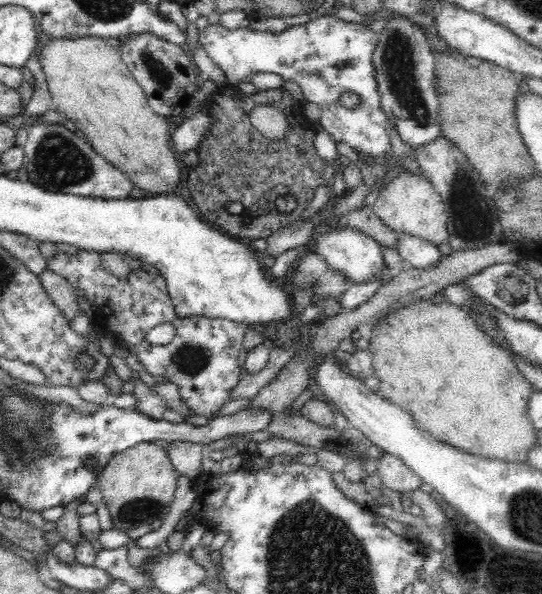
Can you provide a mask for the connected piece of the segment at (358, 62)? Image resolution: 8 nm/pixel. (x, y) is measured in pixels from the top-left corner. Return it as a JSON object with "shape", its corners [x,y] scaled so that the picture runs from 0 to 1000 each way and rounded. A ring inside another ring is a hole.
{"shape":[[[614,27],[583,30],[570,37],[570,45],[539,44],[520,54],[465,54],[458,47],[446,47],[430,54],[417,52],[406,40],[387,42],[367,61],[365,71],[376,79],[386,96],[410,118],[417,143],[435,145],[450,135],[459,135],[469,125],[498,121],[517,126],[522,135],[542,135],[554,145],[554,152],[565,170],[587,177],[592,195],[592,210],[620,239],[646,246],[659,259],[672,259],[679,266],[718,266],[727,258],[720,231],[716,231],[718,202],[705,184],[705,160],[697,155],[697,133],[692,130],[688,108],[690,88],[699,77],[699,57],[690,57],[679,47],[637,37]],[[631,153],[646,153],[668,163],[668,175],[653,185],[638,185],[622,175],[625,158]]]}

